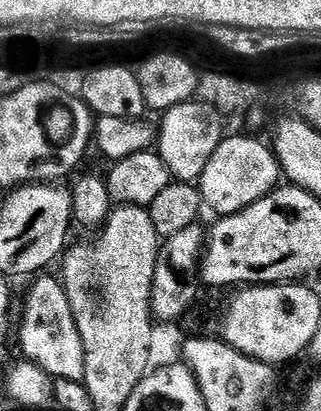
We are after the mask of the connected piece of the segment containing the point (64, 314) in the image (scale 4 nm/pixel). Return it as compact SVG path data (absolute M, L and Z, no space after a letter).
M37 276L31 282L32 290L24 301L24 318L20 321L20 349L24 353L21 354L53 379L83 382L86 359L82 335L78 335L78 323L74 323L74 311L70 311L70 299L63 284L48 276Z

